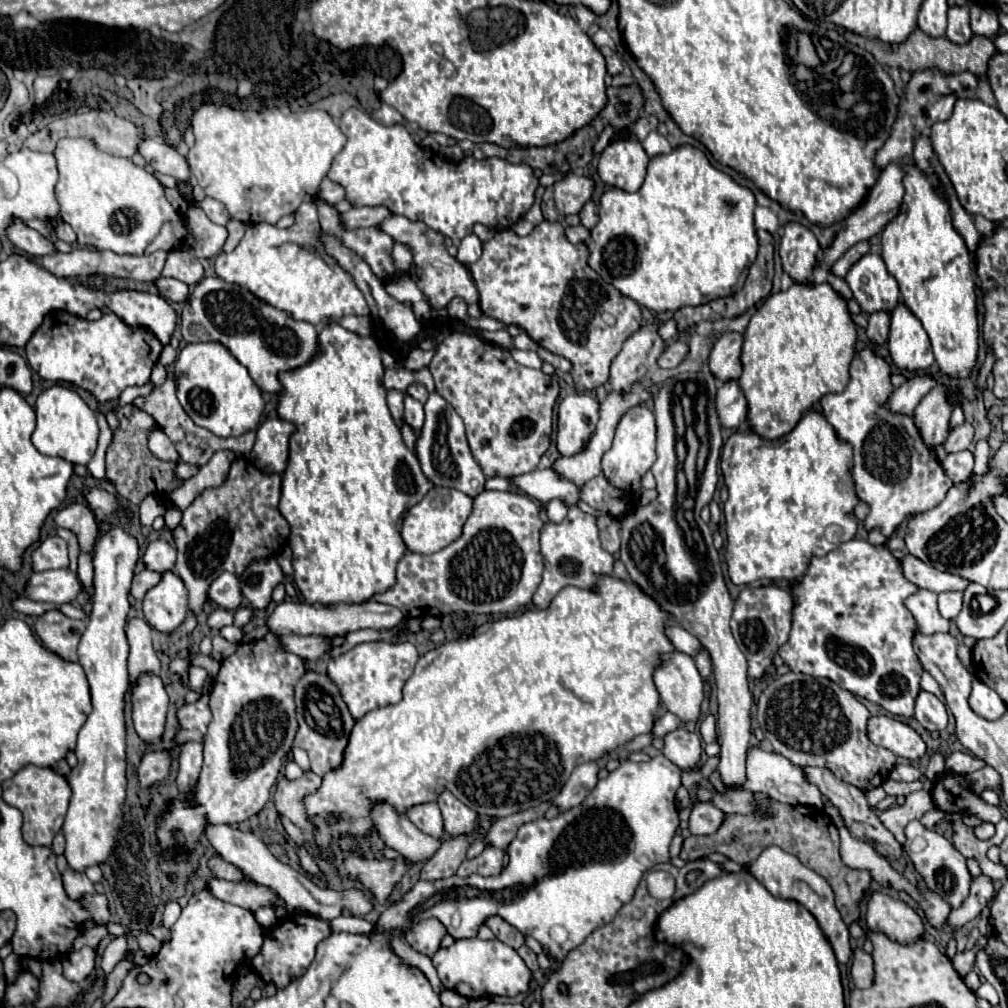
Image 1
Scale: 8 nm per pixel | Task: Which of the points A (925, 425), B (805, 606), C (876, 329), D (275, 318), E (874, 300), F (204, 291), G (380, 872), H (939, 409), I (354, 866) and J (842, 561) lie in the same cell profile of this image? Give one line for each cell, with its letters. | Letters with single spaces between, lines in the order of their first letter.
A H
B J
C
D F
E
G I

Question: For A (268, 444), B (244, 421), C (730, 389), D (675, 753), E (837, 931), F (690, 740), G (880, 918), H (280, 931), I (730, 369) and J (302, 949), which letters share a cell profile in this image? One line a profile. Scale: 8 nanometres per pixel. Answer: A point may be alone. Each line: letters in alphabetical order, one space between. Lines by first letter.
A
B
C
D F
E
G
H J
I

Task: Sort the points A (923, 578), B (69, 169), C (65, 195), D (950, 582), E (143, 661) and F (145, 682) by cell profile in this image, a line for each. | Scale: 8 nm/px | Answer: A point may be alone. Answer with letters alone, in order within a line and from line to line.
A D
B C
E
F

